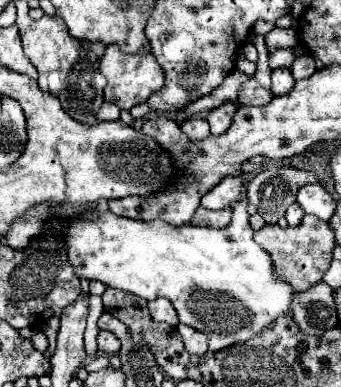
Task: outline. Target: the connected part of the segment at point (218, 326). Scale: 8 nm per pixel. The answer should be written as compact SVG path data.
M246 199L236 203L228 229L192 225L172 227L162 219L132 221L112 215L110 211L96 221L86 219L84 211L80 211L80 215L60 219L68 219L72 223L66 229L66 245L70 263L78 277L98 279L108 287L124 289L128 293L140 295L146 301L152 301L156 297L168 297L178 311L180 323L204 333L208 337L210 351L220 351L234 343L244 343L256 335L262 335L262 331L268 329L278 317L290 313L290 303L294 295L292 285L276 275L270 255L258 243L254 243L254 231L248 223L246 205Z

